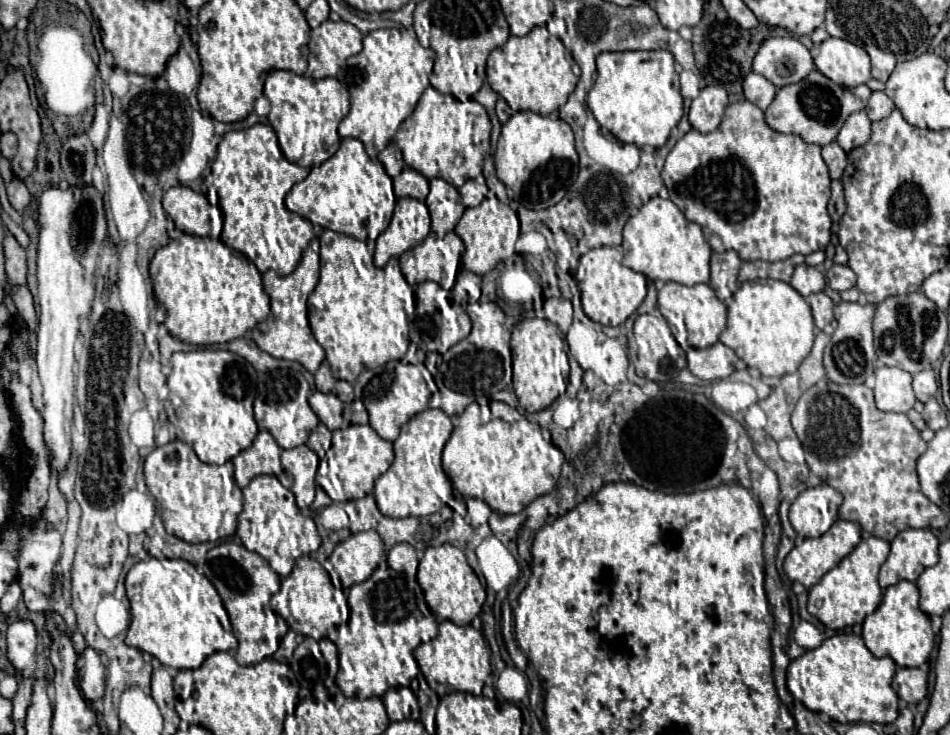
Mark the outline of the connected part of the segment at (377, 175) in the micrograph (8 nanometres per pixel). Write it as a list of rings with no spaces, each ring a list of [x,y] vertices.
[[[344,138],[340,150],[324,164],[310,170],[310,174],[292,186],[286,194],[285,205],[288,210],[310,220],[314,226],[328,228],[358,240],[376,240],[390,224],[396,196],[393,180],[383,165],[370,160],[364,144],[356,138]]]

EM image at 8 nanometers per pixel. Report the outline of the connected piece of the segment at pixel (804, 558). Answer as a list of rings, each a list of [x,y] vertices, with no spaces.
[[[838,520],[834,526],[822,534],[820,538],[806,538],[802,544],[794,546],[792,552],[784,560],[784,572],[788,574],[790,580],[802,582],[806,588],[812,588],[828,570],[832,570],[842,558],[846,558],[862,540],[862,528],[858,522],[850,520]]]

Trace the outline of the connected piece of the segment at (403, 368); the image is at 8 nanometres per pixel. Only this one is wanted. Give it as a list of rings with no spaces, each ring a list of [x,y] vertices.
[[[400,360],[362,370],[354,382],[354,392],[358,392],[358,398],[364,402],[370,414],[370,426],[388,442],[394,442],[398,438],[402,424],[428,408],[428,400],[436,390],[436,383],[423,363],[402,364]]]

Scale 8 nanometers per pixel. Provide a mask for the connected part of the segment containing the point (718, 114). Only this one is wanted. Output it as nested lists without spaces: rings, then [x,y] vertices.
[[[706,86],[700,94],[692,100],[688,118],[694,130],[698,132],[712,132],[722,122],[724,110],[728,106],[728,94],[722,86]]]

